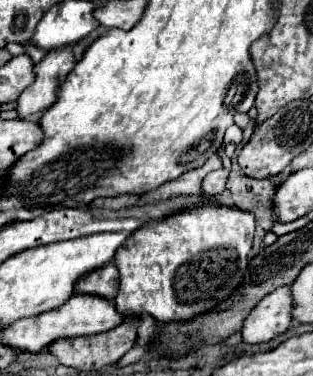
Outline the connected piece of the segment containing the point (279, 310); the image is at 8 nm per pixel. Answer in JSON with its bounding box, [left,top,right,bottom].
[241,286,291,344]

